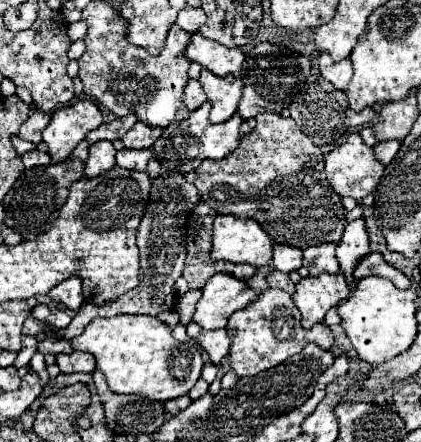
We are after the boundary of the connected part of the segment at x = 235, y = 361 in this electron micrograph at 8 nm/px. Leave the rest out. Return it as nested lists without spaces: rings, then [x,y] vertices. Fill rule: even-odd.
[[[268,288],[258,294],[258,298],[246,306],[246,310],[238,310],[228,320],[226,332],[232,340],[230,344],[230,366],[238,376],[254,376],[264,372],[280,362],[288,360],[290,356],[304,350],[306,344],[314,342],[324,350],[330,350],[334,344],[334,334],[326,324],[316,324],[310,330],[304,330],[300,324],[300,312],[294,306],[292,298],[284,290]]]

